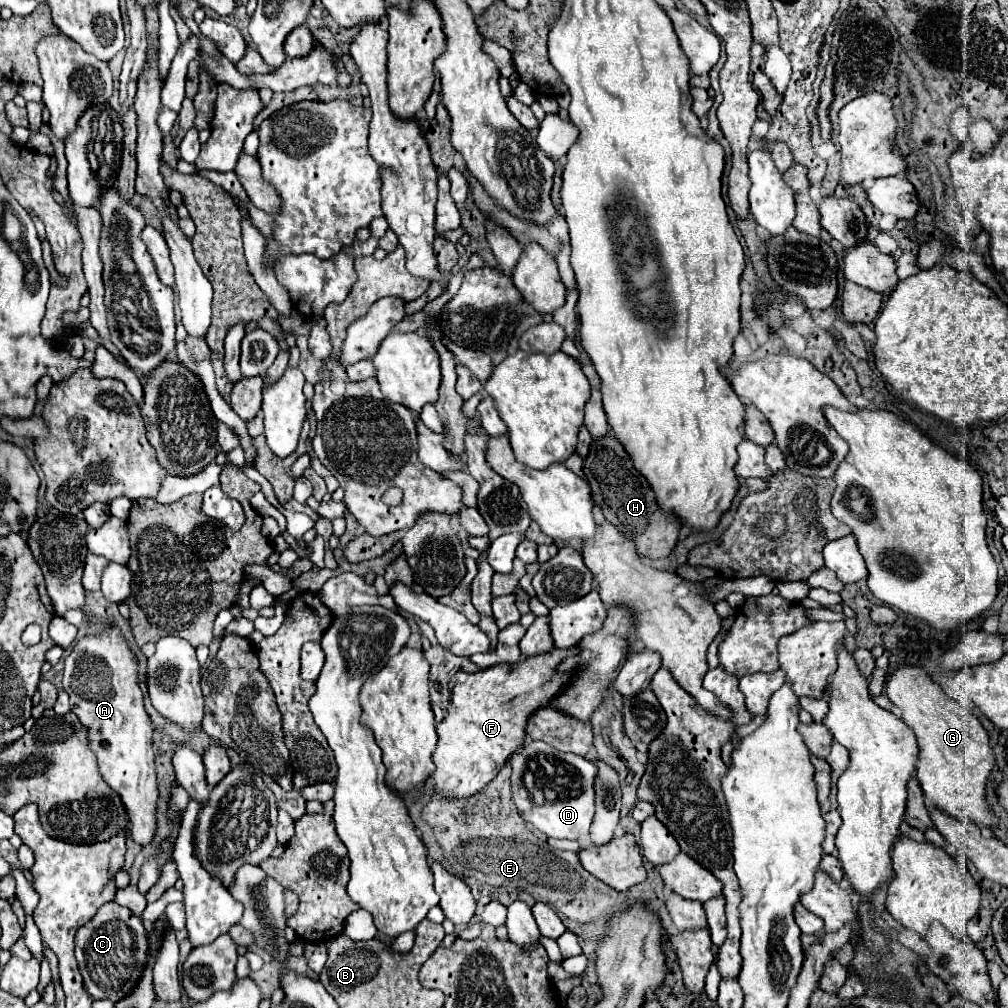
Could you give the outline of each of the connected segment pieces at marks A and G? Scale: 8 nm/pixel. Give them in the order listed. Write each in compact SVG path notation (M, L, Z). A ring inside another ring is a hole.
M96 629L86 633L66 657L62 685L70 695L70 709L78 715L82 725L90 729L90 747L98 757L100 773L104 781L122 797L122 803L130 817L130 835L138 845L146 845L154 837L156 829L156 771L154 771L154 753L152 753L152 723L142 705L142 689L136 683L138 665L134 653L128 649L124 637L118 629Z
M900 667L888 681L886 695L902 711L902 721L914 731L920 747L920 761L916 779L930 805L942 813L958 819L972 821L982 829L998 829L1000 819L992 813L986 801L986 781L994 767L994 753L988 733L970 709L960 707L948 699L938 683L934 683L918 667Z

